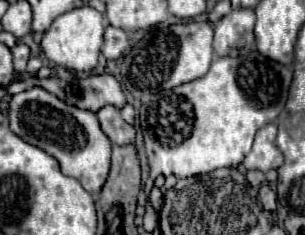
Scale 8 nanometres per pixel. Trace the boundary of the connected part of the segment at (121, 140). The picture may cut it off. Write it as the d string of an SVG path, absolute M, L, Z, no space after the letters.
M105 106L97 112L97 118L101 122L101 130L107 134L107 138L111 140L111 144L117 146L127 146L127 144L135 144L135 130L133 126L129 126L117 108L113 106Z

